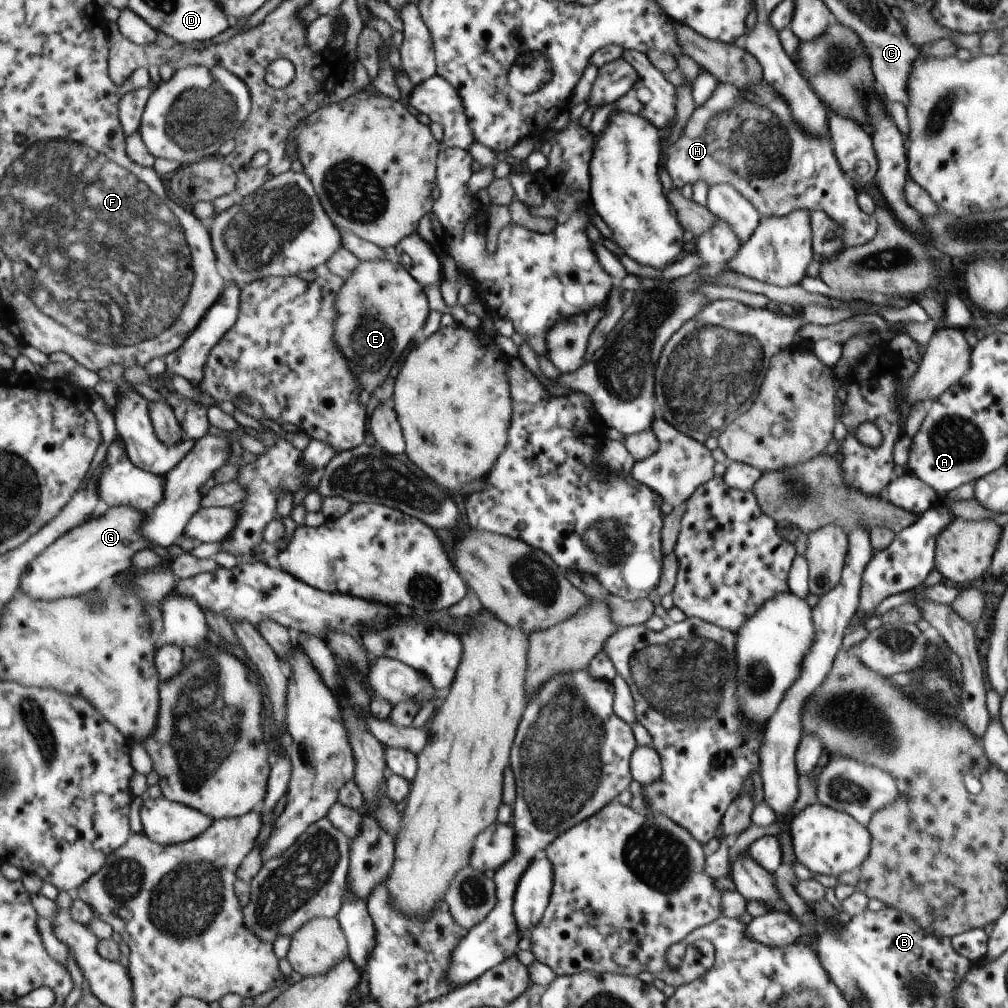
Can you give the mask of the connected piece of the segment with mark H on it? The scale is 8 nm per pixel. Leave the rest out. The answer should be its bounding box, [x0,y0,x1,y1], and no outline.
[666,80,879,249]

